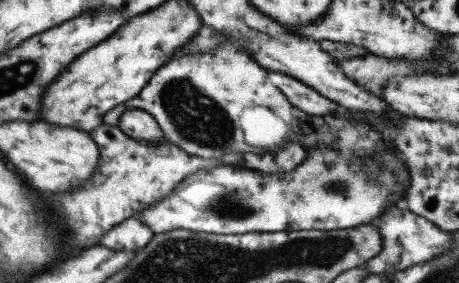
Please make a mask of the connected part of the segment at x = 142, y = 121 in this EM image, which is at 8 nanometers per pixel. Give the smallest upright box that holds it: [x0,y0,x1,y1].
[116,109,164,142]

